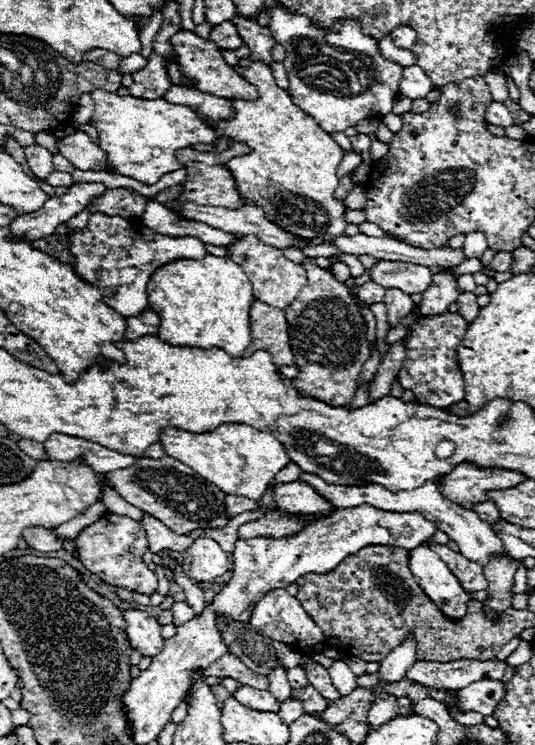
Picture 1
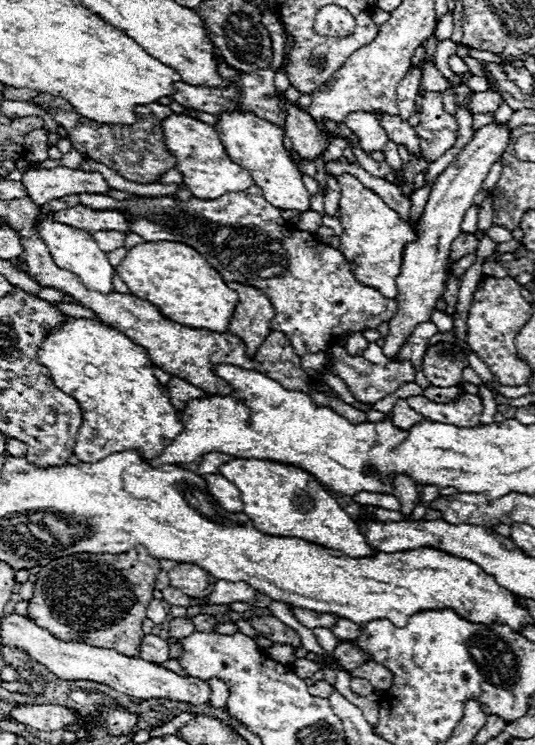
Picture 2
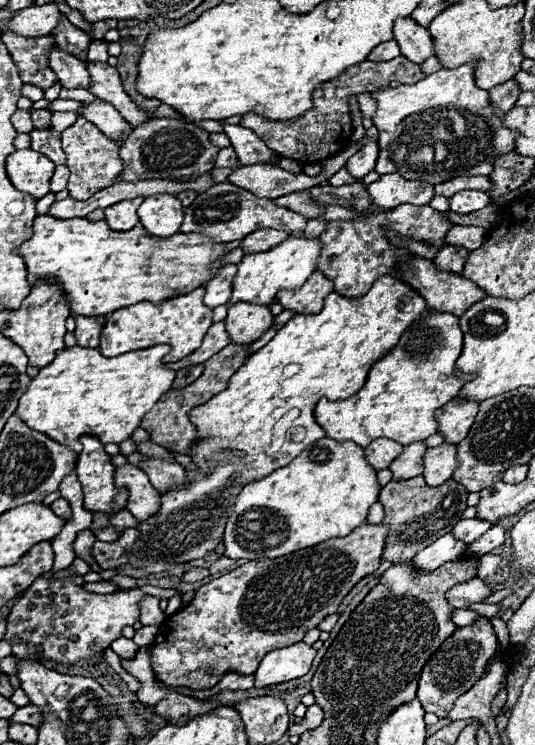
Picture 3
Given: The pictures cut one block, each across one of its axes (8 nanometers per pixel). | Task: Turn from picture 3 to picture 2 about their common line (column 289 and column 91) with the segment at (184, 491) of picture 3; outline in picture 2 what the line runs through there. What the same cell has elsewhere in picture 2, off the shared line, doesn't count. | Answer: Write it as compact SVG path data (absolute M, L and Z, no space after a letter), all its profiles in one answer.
M66 316L64 328L52 328L38 348L38 362L50 368L54 384L78 400L84 420L74 454L80 462L98 462L118 450L134 450L146 460L158 458L184 424L170 404L170 392L152 372L146 348L104 324Z

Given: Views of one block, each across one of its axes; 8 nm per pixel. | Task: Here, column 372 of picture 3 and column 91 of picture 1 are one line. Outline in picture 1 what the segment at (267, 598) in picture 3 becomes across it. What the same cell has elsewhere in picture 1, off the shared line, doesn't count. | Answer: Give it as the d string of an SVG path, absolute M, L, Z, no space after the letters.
M108 512L98 522L90 524L88 528L84 528L78 534L76 548L78 548L76 552L78 552L78 558L82 560L82 564L90 572L94 572L102 580L106 580L108 584L122 586L126 590L140 592L146 596L156 592L156 574L152 570L148 570L148 566L142 562L142 554L148 548L148 540L146 540L146 532L140 522L136 522L128 516L118 516L118 514Z

